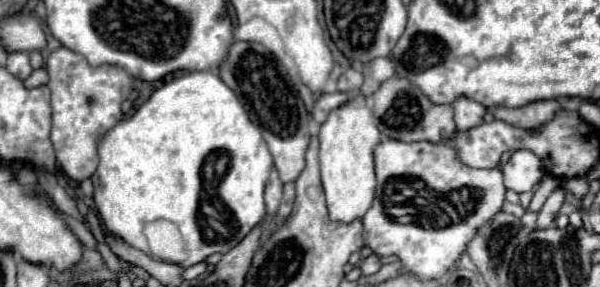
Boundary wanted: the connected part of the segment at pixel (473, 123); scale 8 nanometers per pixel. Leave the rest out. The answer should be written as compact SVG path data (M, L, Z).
M457 99L453 103L453 109L455 109L455 125L459 133L481 125L483 115L487 113L487 109L481 103L475 103L471 99Z

